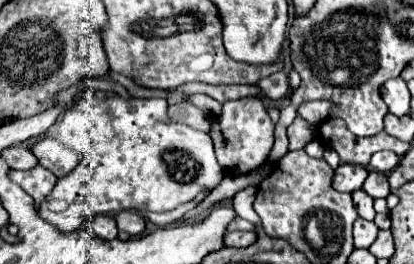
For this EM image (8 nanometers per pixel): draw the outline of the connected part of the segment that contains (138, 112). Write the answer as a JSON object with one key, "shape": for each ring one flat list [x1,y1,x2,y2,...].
{"shape":[[90,89,86,91,84,99,68,109,50,131,52,139,60,141,62,145,68,145,80,155,78,167,58,179,54,191,42,201,40,205,40,217,48,223,54,223,60,227,60,231,74,231,78,229,86,219,98,213,118,213,124,209,144,209,144,211,172,211,184,203,190,203,196,195,202,191,210,191,220,185,224,179,224,171,216,161,212,139,196,131,184,123,174,123,174,121,154,121,150,123,150,113,166,113,166,99,124,99,124,97,114,97,114,99,98,99,96,93]]}

